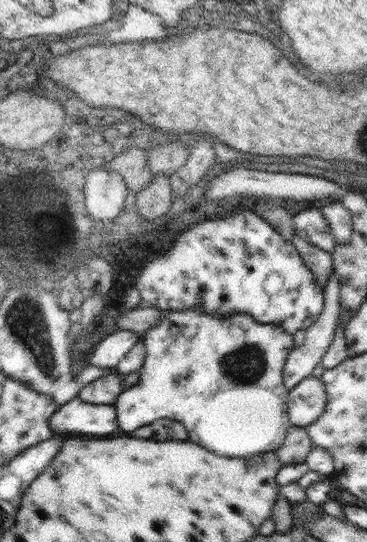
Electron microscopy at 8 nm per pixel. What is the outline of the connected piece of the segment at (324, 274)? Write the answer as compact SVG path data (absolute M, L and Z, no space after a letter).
M293 236L291 244L299 252L303 264L313 274L315 284L319 284L319 288L325 292L325 286L327 286L329 278L333 276L333 254L331 252L325 252L325 250L321 250L321 248L309 244L309 242L305 242L299 236Z

